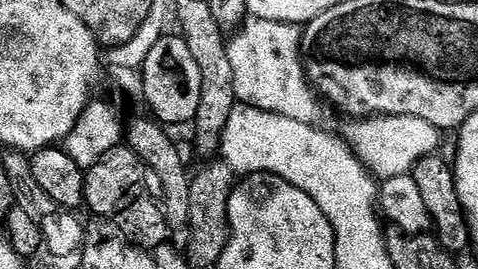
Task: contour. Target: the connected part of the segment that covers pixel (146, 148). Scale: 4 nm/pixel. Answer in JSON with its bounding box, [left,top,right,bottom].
[127,116,191,251]

